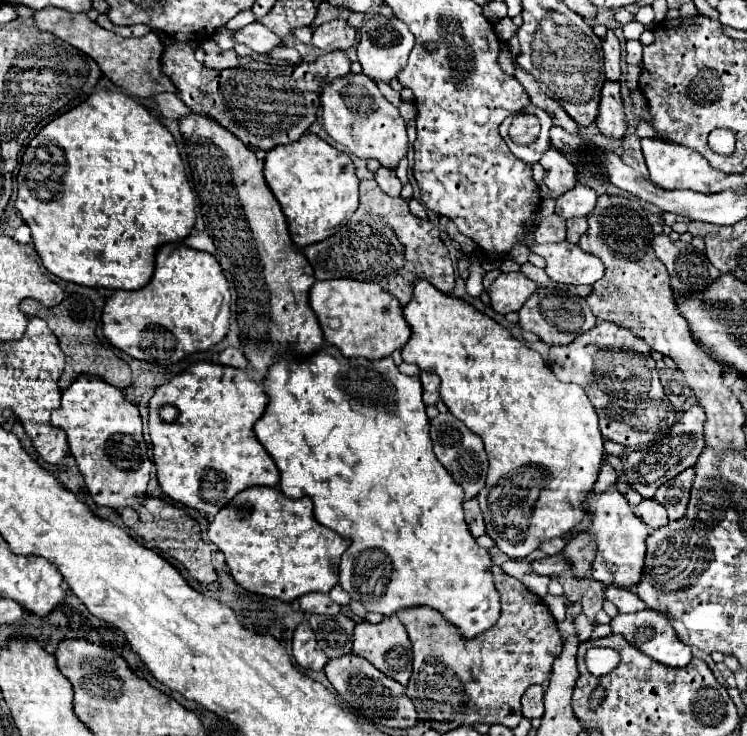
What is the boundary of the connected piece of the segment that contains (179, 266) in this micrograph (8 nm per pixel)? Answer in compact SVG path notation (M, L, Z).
M165 244L157 252L155 274L141 290L115 290L103 308L103 334L131 358L169 366L193 352L219 344L229 329L230 284L215 256L185 244Z

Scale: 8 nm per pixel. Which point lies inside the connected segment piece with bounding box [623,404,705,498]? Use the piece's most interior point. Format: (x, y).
(645, 470)

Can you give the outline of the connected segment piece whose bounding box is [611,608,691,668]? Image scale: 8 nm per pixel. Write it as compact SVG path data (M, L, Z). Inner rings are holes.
M645 608L637 614L617 614L613 620L611 620L611 630L613 632L619 632L625 636L627 642L635 644L641 652L649 654L653 660L665 664L665 666L677 666L677 668L683 668L691 662L691 648L687 644L683 644L673 626L671 626L671 620L667 616L661 616L659 612L651 610L651 608Z

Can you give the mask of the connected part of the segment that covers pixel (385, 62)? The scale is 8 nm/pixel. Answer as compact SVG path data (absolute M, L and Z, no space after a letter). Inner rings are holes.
M375 14L367 18L359 28L359 44L357 44L357 60L363 66L363 74L375 80L389 82L397 76L397 72L405 66L407 56L415 44L415 36L409 32L409 28L397 20L397 18L385 18L381 14Z

